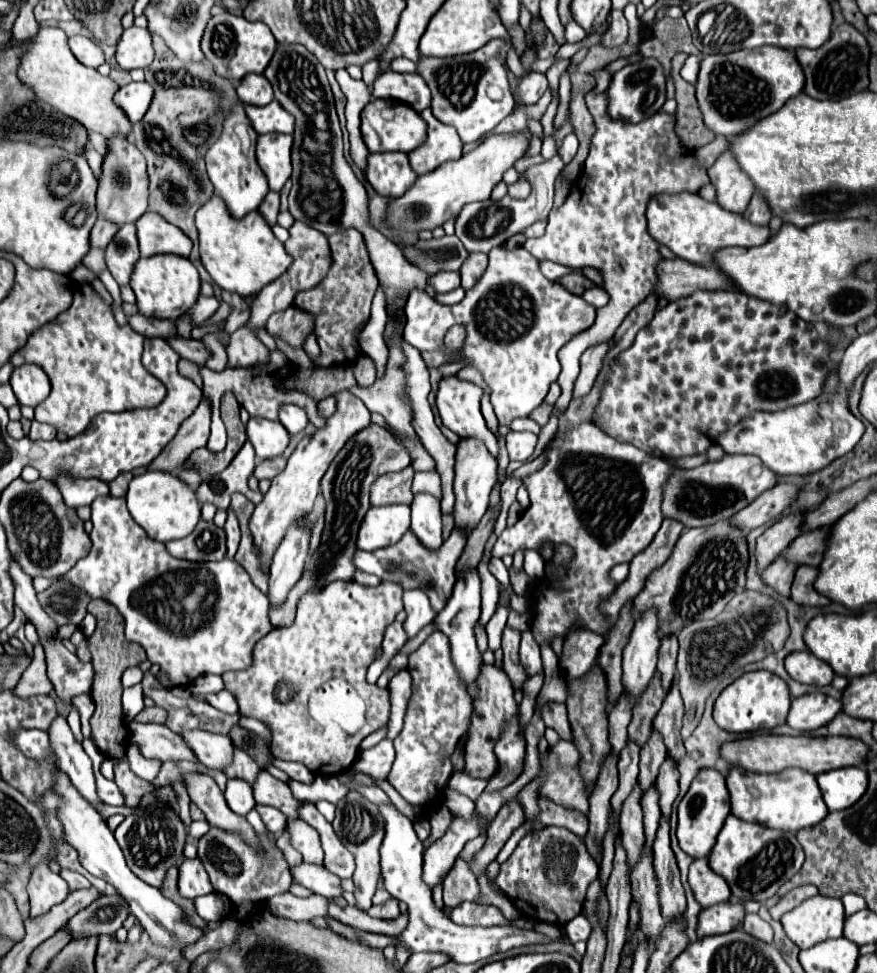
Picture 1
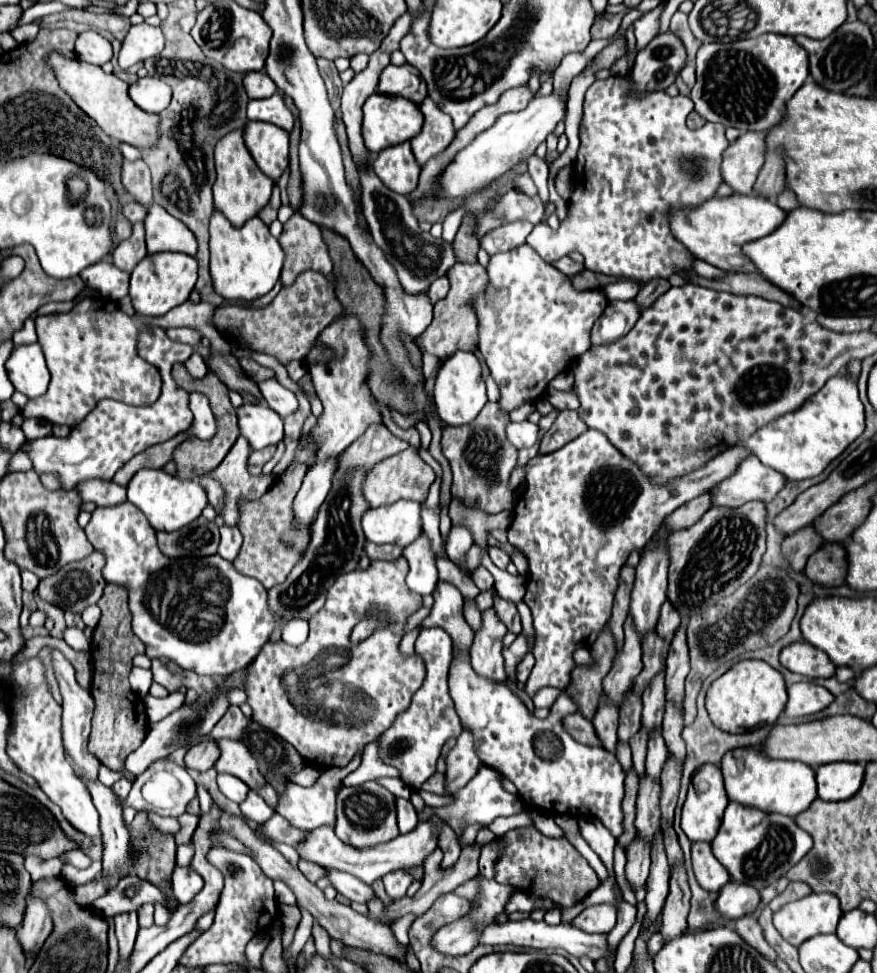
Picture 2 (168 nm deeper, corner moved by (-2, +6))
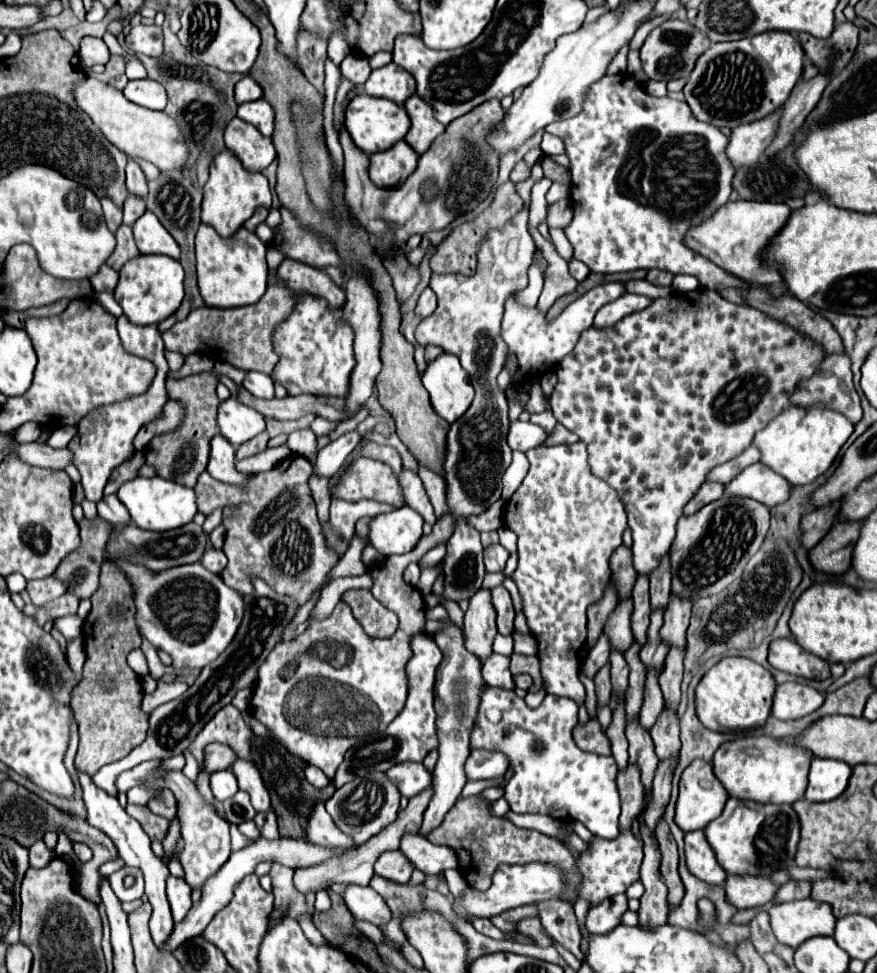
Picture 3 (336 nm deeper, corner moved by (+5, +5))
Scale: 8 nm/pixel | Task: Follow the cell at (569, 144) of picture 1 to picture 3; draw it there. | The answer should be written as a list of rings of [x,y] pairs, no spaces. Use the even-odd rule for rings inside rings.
[[[543,133],[543,141],[541,141],[541,149],[545,155],[561,155],[565,153],[565,145],[563,145],[563,139],[557,137],[557,135],[551,135],[551,133]]]

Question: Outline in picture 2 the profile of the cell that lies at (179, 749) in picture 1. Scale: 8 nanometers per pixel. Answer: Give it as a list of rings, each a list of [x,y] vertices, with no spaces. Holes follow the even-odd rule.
[[[202,740],[198,744],[192,744],[188,750],[186,750],[186,756],[184,756],[184,762],[188,768],[194,768],[194,770],[210,770],[216,762],[216,758],[220,756],[220,750],[216,750],[216,742],[212,740]]]

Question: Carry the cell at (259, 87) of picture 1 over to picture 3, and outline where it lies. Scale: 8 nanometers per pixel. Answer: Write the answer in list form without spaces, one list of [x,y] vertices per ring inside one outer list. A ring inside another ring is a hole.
[[[245,75],[237,85],[235,85],[235,101],[247,103],[247,101],[257,101],[261,99],[263,91],[257,87],[257,83],[253,83],[253,79],[249,79],[249,75]]]

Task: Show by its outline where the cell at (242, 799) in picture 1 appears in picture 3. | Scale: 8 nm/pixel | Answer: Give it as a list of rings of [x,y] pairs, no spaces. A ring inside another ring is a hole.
[[[223,769],[223,771],[215,771],[211,773],[211,791],[215,795],[217,801],[229,799],[237,793],[237,779],[233,775],[231,769]]]

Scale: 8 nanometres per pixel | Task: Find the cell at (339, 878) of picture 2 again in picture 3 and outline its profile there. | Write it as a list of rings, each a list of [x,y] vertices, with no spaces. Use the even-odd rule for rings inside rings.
[[[349,885],[347,891],[343,893],[343,899],[349,907],[349,911],[355,915],[359,921],[369,921],[377,927],[387,925],[391,921],[391,911],[383,897],[373,891],[371,887],[359,887],[359,885]]]

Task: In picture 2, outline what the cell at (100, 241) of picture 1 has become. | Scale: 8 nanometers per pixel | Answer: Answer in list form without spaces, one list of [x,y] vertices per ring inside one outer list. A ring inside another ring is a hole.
[[[126,200],[124,206],[122,206],[122,214],[130,220],[130,224],[134,224],[134,222],[144,220],[146,208],[144,206],[138,206],[138,202],[134,202],[134,200]]]

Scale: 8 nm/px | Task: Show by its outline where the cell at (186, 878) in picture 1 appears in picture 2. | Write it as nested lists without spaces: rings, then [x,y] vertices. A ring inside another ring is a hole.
[[[176,866],[174,874],[172,874],[172,890],[174,890],[174,898],[180,904],[188,904],[204,886],[202,876],[192,870],[190,866]]]

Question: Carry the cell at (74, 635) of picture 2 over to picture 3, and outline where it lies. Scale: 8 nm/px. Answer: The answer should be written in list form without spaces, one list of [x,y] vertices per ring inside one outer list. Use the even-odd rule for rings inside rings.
[[[67,615],[61,619],[55,619],[55,627],[65,635],[65,639],[73,639],[73,637],[81,635],[83,619],[79,619],[77,615]]]

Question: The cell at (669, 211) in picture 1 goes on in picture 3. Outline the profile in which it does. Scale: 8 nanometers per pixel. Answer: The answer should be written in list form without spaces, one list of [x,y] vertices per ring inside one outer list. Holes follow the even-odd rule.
[[[735,201],[727,203],[717,209],[713,219],[707,219],[705,223],[689,229],[685,241],[687,245],[723,267],[725,271],[761,285],[773,285],[781,283],[781,271],[775,267],[769,267],[761,261],[761,253],[769,245],[769,241],[785,227],[787,219],[791,215],[789,205],[785,203],[759,203],[759,201]]]

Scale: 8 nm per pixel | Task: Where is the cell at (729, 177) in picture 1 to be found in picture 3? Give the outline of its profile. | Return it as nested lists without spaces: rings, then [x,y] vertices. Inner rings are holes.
[[[781,109],[773,111],[765,119],[759,119],[759,121],[747,123],[747,125],[739,125],[733,129],[731,141],[727,147],[727,155],[735,167],[757,163],[759,155],[775,139],[779,119],[781,119]]]

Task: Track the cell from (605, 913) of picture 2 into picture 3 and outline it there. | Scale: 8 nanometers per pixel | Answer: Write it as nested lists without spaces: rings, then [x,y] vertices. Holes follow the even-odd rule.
[[[615,895],[613,899],[605,899],[605,903],[589,909],[587,929],[593,935],[605,935],[621,923],[621,917],[627,909],[629,909],[627,895]]]

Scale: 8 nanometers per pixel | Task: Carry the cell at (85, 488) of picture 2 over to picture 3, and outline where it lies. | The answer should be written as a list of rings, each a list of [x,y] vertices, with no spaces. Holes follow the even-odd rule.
[[[107,495],[97,503],[97,511],[99,517],[103,517],[105,521],[109,521],[111,525],[127,525],[131,523],[129,511],[125,509],[125,505],[117,499],[117,495]]]

